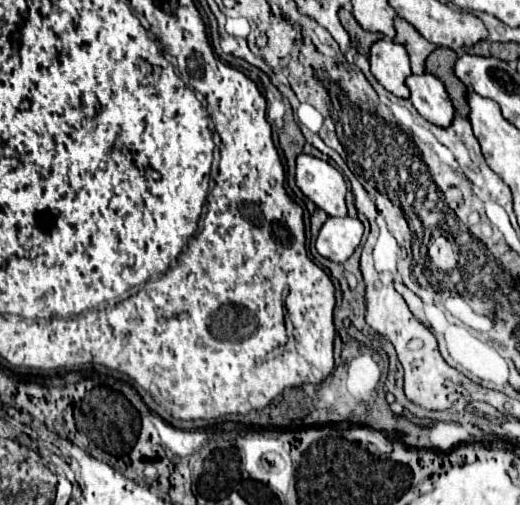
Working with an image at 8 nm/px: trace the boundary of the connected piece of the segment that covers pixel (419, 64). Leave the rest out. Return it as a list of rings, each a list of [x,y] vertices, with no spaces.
[[[395,18],[395,42],[397,44],[403,44],[409,52],[409,58],[411,58],[411,70],[413,74],[423,74],[425,72],[425,58],[437,48],[435,44],[427,42],[407,20],[403,18]]]

